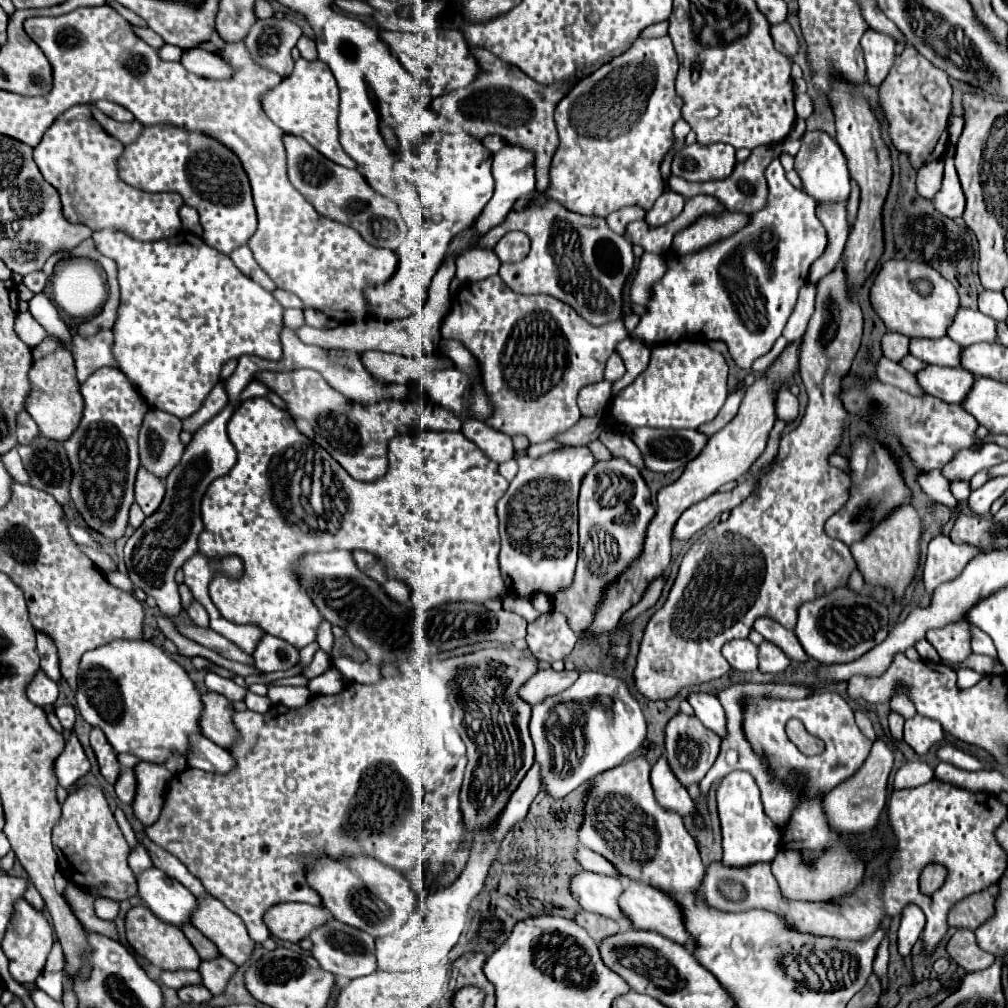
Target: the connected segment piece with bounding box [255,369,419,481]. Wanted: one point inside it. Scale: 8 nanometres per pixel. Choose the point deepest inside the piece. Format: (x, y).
(356, 436)

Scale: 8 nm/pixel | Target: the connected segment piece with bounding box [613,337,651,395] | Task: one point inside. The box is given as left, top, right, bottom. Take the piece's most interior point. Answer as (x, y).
(635, 356)

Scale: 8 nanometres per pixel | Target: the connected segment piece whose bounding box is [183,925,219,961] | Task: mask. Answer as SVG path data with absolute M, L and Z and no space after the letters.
M185 925L185 927L183 927L183 933L185 933L185 937L193 943L195 951L201 955L203 961L205 961L205 959L215 959L215 957L219 955L219 953L217 953L217 947L213 945L213 941L207 939L205 935L201 935L193 925Z

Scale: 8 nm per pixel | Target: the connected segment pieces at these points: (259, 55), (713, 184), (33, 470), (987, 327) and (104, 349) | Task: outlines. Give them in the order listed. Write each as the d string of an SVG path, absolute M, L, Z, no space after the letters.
M259 19L249 35L245 37L247 51L251 59L273 73L277 73L281 79L285 79L293 71L293 57L291 49L297 45L297 39L301 37L301 29L287 19Z
M755 147L749 155L749 159L745 163L737 163L735 165L735 171L729 175L729 179L721 179L721 181L707 181L707 183L691 183L691 181L685 181L681 177L675 177L675 175L669 175L669 187L677 193L681 193L683 197L691 197L691 195L699 195L699 193L707 193L707 195L715 195L725 207L727 211L739 211L739 213L755 213L755 211L761 211L761 207L765 207L767 203L767 195L769 195L769 189L767 189L767 183L765 183L765 177L763 177L763 171L767 167L767 163L761 161L761 147Z
M39 437L31 445L17 445L17 451L31 475L31 485L53 495L61 505L69 501L71 467L61 443Z
M959 309L947 335L961 347L973 343L995 343L997 341L997 321L973 309Z
M111 329L101 331L99 335L90 336L89 339L81 339L79 335L73 335L73 357L77 365L77 379L79 383L85 383L85 379L97 371L97 367L117 367L111 355L111 343L113 333Z

